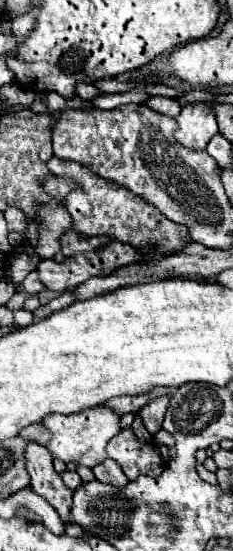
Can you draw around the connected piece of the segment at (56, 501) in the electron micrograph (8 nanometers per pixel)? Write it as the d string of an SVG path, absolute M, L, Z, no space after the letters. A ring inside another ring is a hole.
M29 440L25 446L25 468L31 476L31 488L59 512L63 522L71 522L69 508L73 492L53 470L53 456L49 454L49 450L35 440Z

